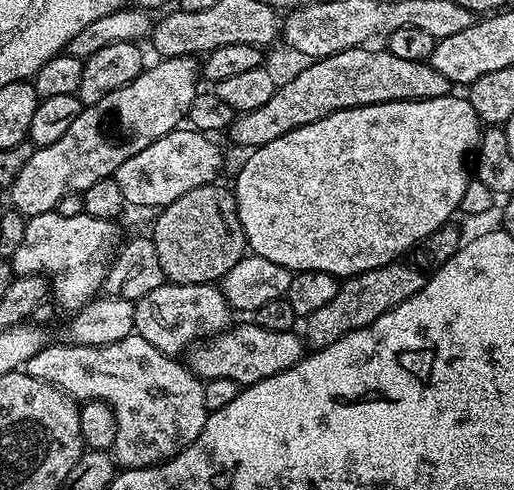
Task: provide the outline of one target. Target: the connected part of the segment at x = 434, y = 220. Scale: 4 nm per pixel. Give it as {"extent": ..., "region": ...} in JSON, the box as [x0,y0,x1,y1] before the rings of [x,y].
{"extent":[232,96,480,280],"region":[[[447,96],[436,100],[420,100],[419,102],[385,102],[371,106],[357,106],[351,110],[341,110],[335,114],[324,116],[312,124],[304,124],[295,130],[289,130],[284,136],[276,136],[263,146],[253,147],[246,158],[246,163],[238,170],[238,179],[232,183],[236,208],[240,216],[240,224],[244,228],[247,247],[264,260],[272,260],[272,264],[280,264],[292,272],[315,270],[328,272],[339,280],[345,280],[351,274],[362,274],[372,268],[380,268],[389,262],[397,262],[402,253],[413,251],[419,242],[424,240],[436,228],[447,225],[456,214],[460,204],[460,196],[464,196],[464,188],[471,180],[468,159],[475,153],[480,137],[480,123],[472,108],[469,97],[454,98]]]}

